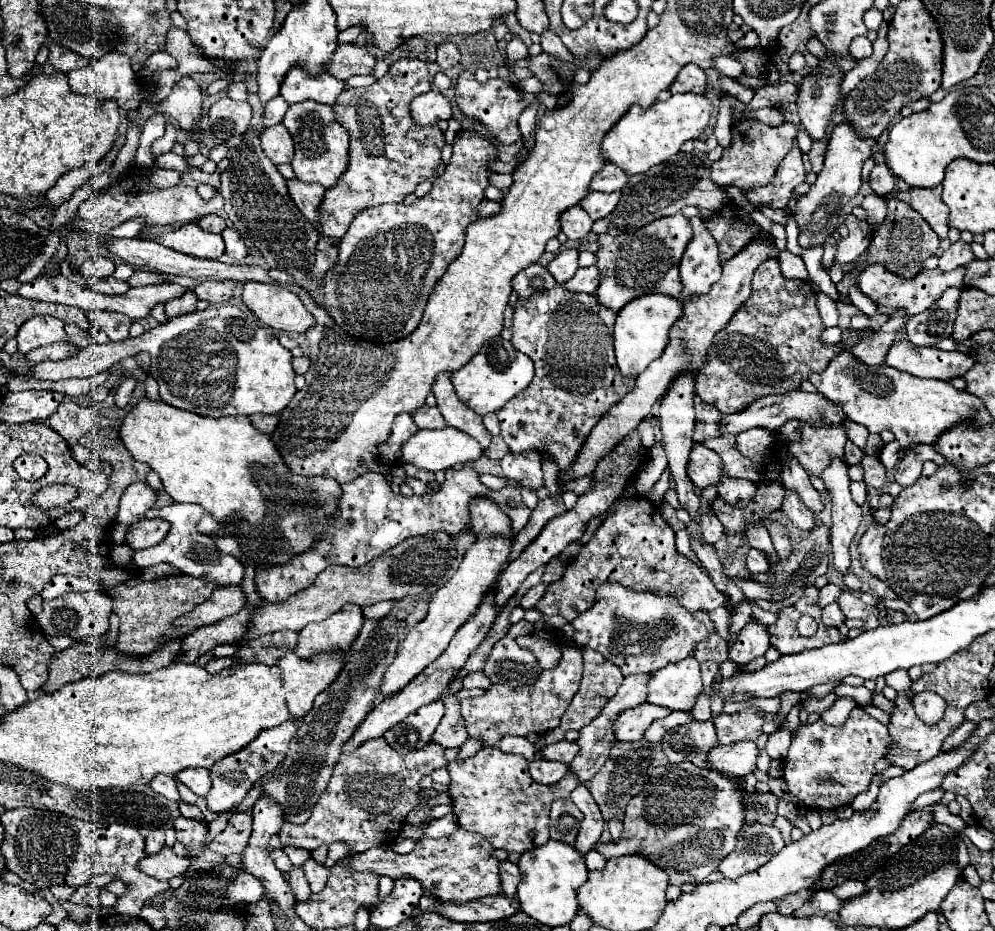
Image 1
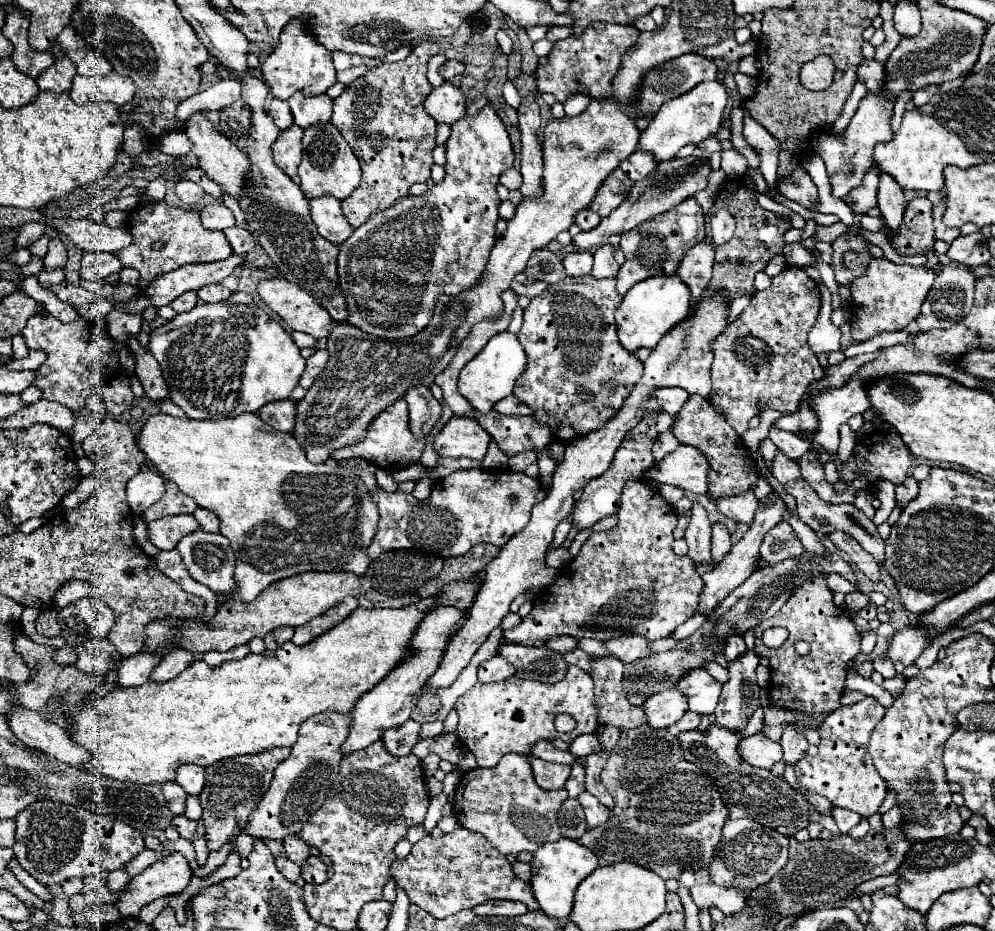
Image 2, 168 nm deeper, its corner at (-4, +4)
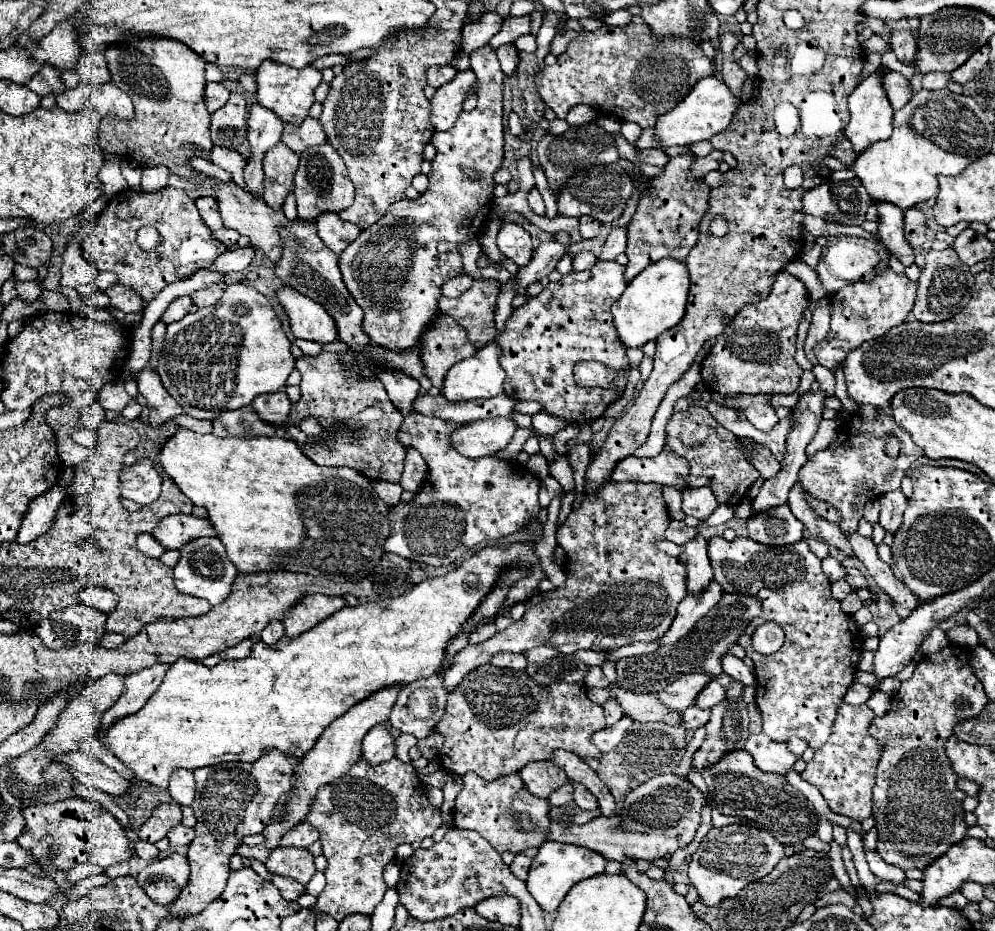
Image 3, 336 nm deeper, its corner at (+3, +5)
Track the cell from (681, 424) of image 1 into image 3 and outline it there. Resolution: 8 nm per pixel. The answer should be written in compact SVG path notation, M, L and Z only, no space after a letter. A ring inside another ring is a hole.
M697 535L693 541L683 545L679 559L687 569L687 595L703 593L713 579L713 567L707 557L707 541Z

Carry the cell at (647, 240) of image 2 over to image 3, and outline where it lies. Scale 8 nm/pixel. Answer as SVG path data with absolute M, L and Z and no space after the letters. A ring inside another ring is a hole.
M683 153L673 157L665 169L651 177L643 197L637 205L637 211L629 223L629 239L627 239L627 271L625 281L631 281L637 273L641 273L651 263L659 259L687 259L691 247L697 243L699 221L707 211L711 187L703 181L703 177L695 177L689 173L691 163L697 157L693 153Z

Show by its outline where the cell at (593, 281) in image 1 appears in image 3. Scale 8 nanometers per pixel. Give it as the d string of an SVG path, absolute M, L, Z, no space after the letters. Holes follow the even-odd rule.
M627 225L611 229L611 233L603 245L601 257L603 259L615 259L619 253L625 251L625 245L627 245Z

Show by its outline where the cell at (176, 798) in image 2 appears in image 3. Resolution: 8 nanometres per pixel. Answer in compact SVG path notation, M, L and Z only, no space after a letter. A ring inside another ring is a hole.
M161 803L153 815L141 825L139 829L139 839L141 841L149 841L149 843L157 843L159 839L163 839L171 827L181 823L181 807L175 803Z

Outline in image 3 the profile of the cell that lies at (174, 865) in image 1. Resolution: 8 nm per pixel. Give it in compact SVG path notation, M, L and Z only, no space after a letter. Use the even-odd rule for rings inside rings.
M177 853L163 859L153 859L139 871L137 881L151 901L157 905L171 905L189 881L189 863Z

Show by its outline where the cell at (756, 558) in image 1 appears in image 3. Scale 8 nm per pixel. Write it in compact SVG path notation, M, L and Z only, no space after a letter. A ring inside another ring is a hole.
M789 503L771 507L763 513L755 513L747 519L749 537L765 545L789 545L803 535L803 523L791 513Z

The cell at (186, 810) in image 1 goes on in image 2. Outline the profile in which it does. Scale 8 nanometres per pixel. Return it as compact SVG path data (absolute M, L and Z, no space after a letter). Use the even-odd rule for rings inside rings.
M200 834L198 838L192 840L192 844L196 848L196 862L198 862L198 866L202 866L206 862L206 858L208 858L208 852L210 852L208 850L208 844L206 844L206 836Z

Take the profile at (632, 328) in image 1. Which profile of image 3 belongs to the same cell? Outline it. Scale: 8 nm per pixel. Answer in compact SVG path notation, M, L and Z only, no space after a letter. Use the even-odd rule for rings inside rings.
M661 259L659 263L641 271L623 291L623 295L611 305L619 339L625 347L643 347L647 341L655 341L663 331L675 327L685 315L685 303L689 295L689 271L685 261Z

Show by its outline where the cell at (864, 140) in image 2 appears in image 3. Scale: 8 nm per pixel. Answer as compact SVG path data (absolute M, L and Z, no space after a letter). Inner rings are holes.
M877 69L873 75L869 75L867 79L863 79L855 91L849 95L849 125L845 127L845 135L847 139L853 143L853 149L857 153L863 153L869 145L873 145L875 141L887 139L891 135L891 119L893 119L893 107L887 99L887 93L883 91L883 69Z

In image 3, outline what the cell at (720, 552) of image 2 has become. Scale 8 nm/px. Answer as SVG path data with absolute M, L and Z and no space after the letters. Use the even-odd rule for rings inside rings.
M713 537L709 541L709 559L715 571L715 581L723 587L725 593L749 593L757 597L763 607L763 613L739 637L739 645L755 663L755 701L763 717L763 733L775 741L789 741L797 735L803 737L813 749L823 747L827 737L831 735L839 703L855 679L857 663L861 659L863 649L859 641L859 625L853 621L851 615L841 611L839 601L831 595L831 581L821 569L821 559L809 549L805 539L791 545L769 547L749 537L737 537L735 541ZM765 621L775 621L785 633L783 647L773 655L759 655L751 647L751 635L755 627Z

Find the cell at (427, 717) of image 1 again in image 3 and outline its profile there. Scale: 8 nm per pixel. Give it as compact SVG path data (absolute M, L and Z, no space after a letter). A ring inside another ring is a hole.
M383 723L383 727L375 727L375 731L371 731L371 735L367 735L363 739L361 759L365 763L379 765L379 763L385 763L385 761L393 759L395 739L391 739L387 727L391 727L391 723Z

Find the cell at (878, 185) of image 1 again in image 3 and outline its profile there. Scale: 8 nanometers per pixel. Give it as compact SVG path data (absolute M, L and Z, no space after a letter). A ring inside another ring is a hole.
M877 203L879 209L879 239L887 245L891 255L895 255L905 267L915 263L915 251L907 245L903 233L903 211L891 207L891 203Z

